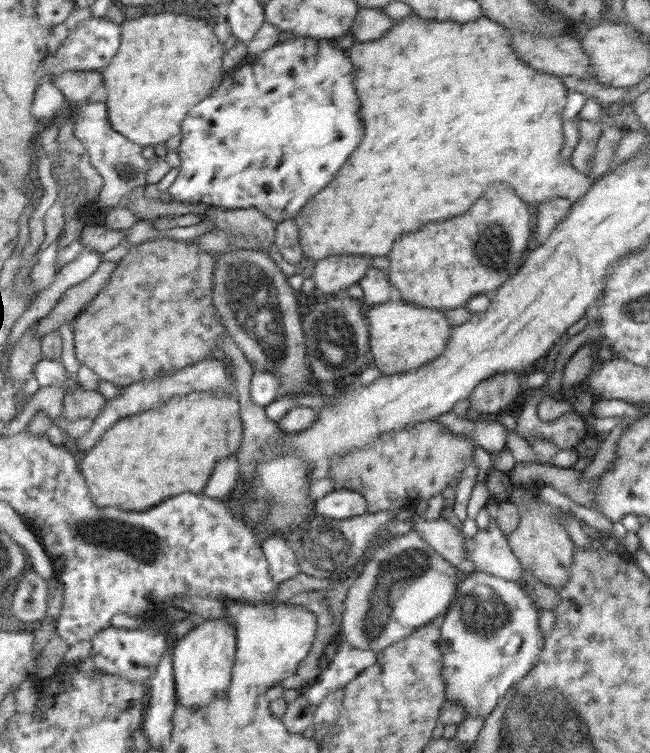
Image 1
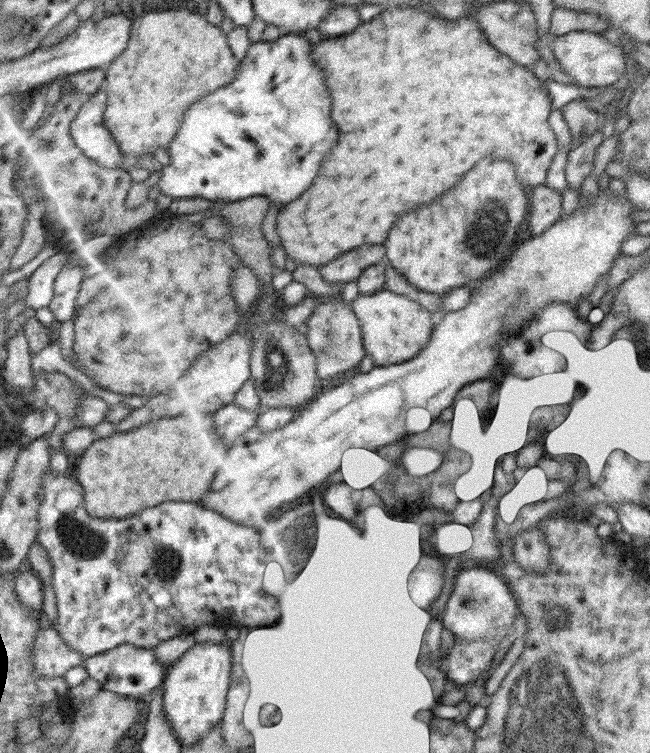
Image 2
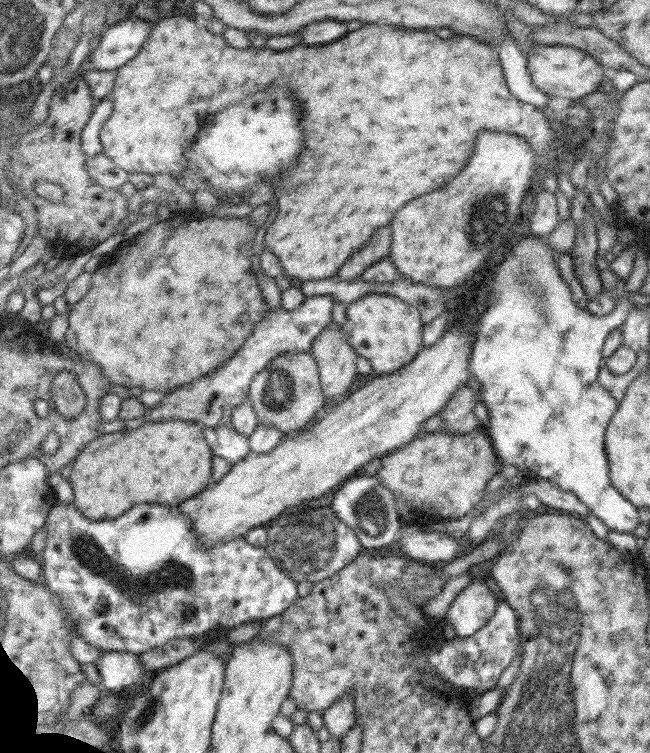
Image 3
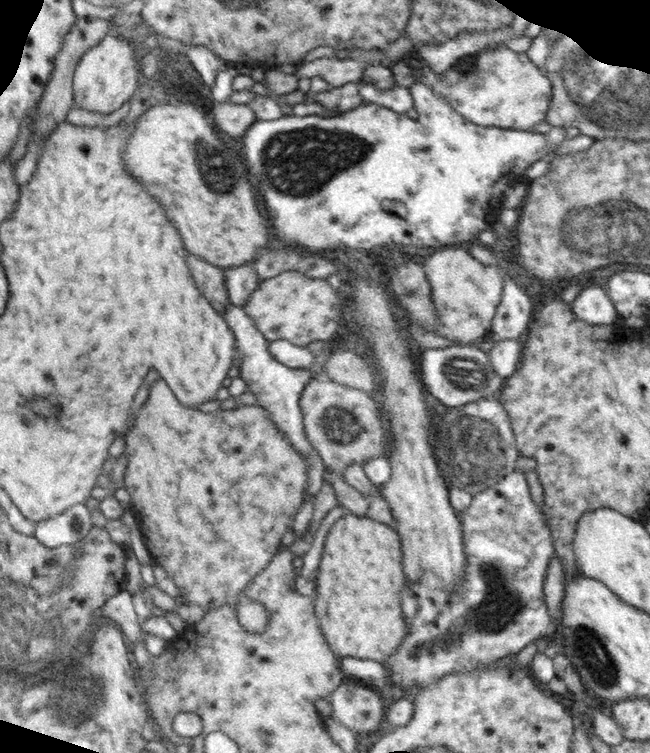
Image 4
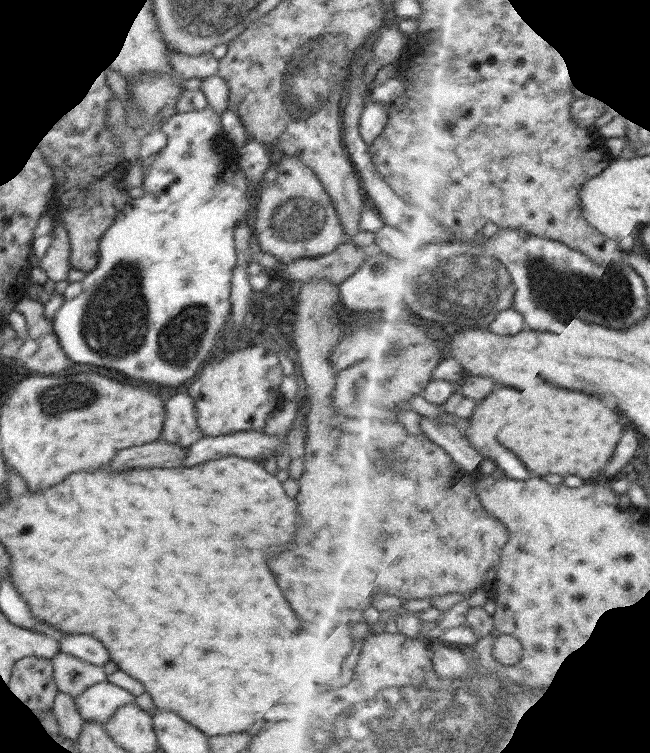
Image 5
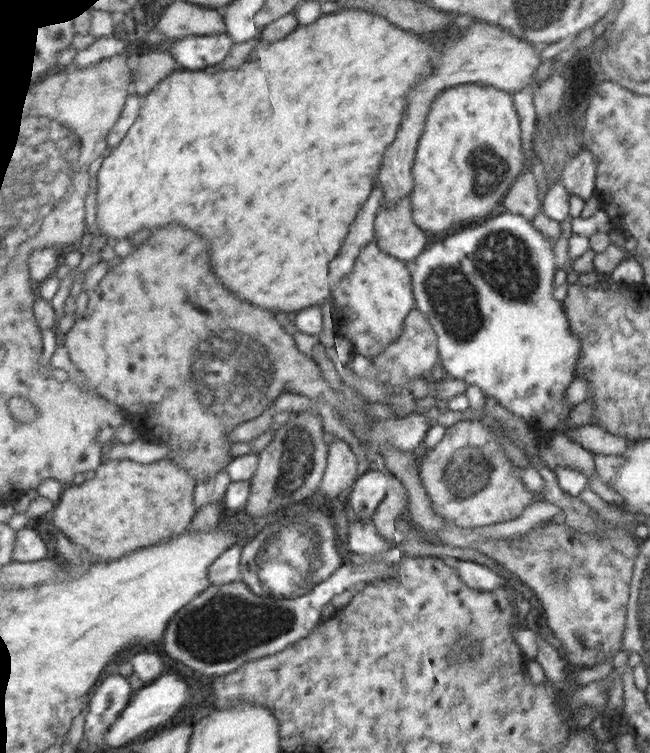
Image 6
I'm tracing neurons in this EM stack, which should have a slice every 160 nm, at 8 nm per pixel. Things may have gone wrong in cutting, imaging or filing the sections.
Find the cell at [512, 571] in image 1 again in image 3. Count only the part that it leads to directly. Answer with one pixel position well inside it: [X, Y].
[425, 546]

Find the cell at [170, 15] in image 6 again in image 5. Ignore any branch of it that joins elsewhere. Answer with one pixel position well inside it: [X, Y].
[129, 726]

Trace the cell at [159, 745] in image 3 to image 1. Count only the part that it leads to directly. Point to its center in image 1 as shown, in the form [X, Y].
[205, 660]

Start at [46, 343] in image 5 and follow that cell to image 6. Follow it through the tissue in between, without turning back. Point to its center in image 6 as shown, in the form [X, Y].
[523, 201]

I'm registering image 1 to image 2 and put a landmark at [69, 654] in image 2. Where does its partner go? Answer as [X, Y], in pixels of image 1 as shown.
[66, 649]

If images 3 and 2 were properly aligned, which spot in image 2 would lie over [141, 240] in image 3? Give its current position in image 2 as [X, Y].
[138, 235]

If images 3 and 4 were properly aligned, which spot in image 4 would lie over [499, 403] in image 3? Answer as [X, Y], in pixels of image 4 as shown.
[405, 220]

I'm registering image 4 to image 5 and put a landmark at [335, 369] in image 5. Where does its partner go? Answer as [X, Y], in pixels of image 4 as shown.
[353, 382]

